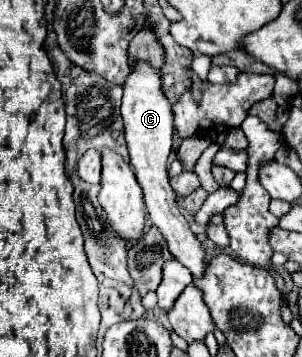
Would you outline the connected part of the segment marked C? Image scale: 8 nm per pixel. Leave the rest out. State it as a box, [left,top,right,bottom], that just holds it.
[121,64,207,280]

